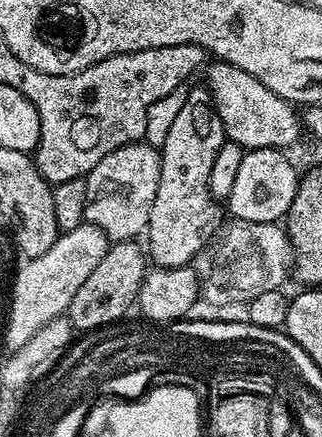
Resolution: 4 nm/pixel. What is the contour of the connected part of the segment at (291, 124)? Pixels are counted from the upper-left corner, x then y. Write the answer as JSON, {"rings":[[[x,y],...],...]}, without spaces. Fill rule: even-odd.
{"rings":[[[223,62],[213,63],[213,68],[207,69],[208,81],[206,87],[212,96],[212,104],[216,107],[218,118],[224,127],[224,135],[227,139],[233,140],[238,146],[243,148],[278,148],[285,150],[292,144],[297,143],[302,135],[302,120],[297,109],[289,101],[284,100],[274,90],[262,86],[254,74],[246,74],[246,70],[238,70],[238,66],[225,64]]]}

